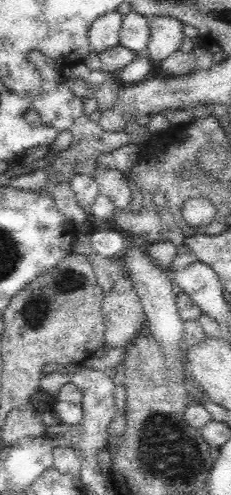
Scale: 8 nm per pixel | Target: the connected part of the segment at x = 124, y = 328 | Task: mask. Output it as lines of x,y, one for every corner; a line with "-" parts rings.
127,274
119,278
105,296
102,308
104,316
104,347
126,346
146,322
146,314
133,281

